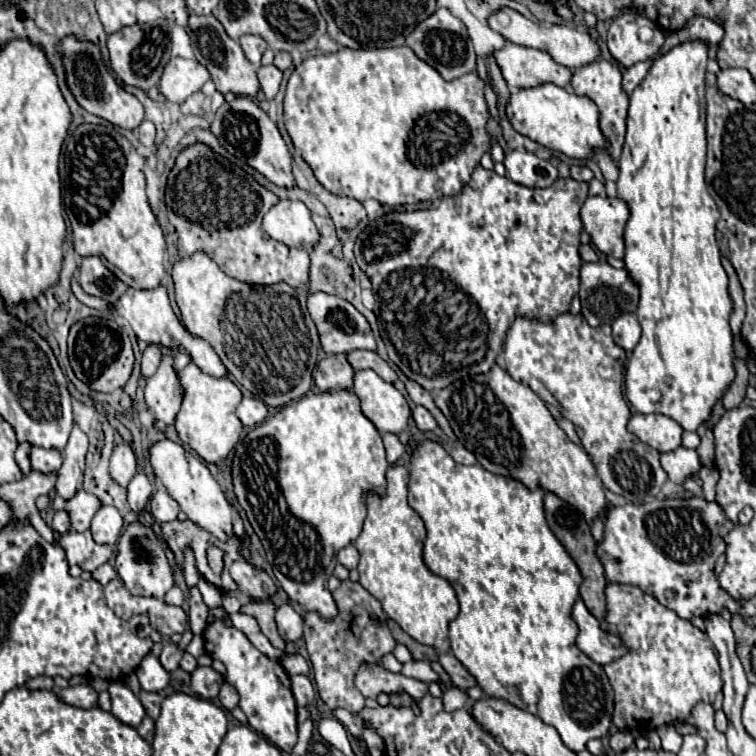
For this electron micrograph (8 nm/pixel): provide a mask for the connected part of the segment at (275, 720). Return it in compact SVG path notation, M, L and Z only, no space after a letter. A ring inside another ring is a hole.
M216 618L204 628L206 652L226 666L226 682L240 694L238 706L248 716L250 726L268 738L274 746L290 752L298 740L296 732L296 702L290 690L290 676L278 660L262 654L242 630L226 626L224 620Z

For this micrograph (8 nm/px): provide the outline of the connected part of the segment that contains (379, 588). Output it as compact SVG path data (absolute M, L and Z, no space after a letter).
M390 466L386 472L386 492L380 496L376 492L370 492L366 498L366 520L362 526L360 536L356 538L354 546L360 552L360 562L358 562L358 572L360 572L360 584L376 598L380 600L384 612L388 614L388 618L392 618L394 622L400 624L400 628L404 632L408 632L414 640L418 640L420 644L432 646L436 648L440 654L450 650L450 642L448 642L448 622L454 620L458 616L458 598L454 588L450 586L448 580L432 574L424 560L422 560L422 546L426 540L426 528L422 518L408 506L408 470L404 466Z

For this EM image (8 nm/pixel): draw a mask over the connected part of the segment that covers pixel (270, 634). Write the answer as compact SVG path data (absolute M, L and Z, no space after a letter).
M252 600L248 606L242 606L240 612L242 612L242 614L250 614L250 616L256 618L256 622L258 622L262 634L270 640L270 644L272 644L274 648L280 648L280 650L286 648L286 642L280 638L280 634L278 634L278 630L276 630L276 622L274 622L274 612L276 612L276 608L274 608L272 602L268 602L268 600L266 600L266 602Z

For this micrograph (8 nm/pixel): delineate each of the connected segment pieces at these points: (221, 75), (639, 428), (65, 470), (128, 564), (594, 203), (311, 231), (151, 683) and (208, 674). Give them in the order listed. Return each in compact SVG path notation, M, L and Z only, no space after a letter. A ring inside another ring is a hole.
M190 12L188 14L188 36L192 40L196 60L208 68L216 88L222 94L234 92L234 94L244 94L244 96L256 96L258 86L260 86L258 76L256 76L256 68L244 56L238 40L228 38L226 30L212 14L192 14Z
M634 414L628 430L658 452L670 452L680 446L682 426L664 414Z
M74 426L70 440L64 448L64 464L58 470L58 482L56 482L56 492L62 498L72 498L82 488L86 450L88 450L88 438L78 426Z
M130 522L124 530L124 548L118 552L116 558L116 570L122 578L124 586L138 596L154 596L164 598L164 594L174 586L174 568L172 560L168 562L166 548L158 540L152 528L144 526L142 522Z
M590 196L582 206L582 222L592 242L600 252L614 258L624 258L624 226L628 218L628 204L620 198Z
M280 200L272 210L264 216L264 230L270 238L288 244L290 248L298 250L312 250L320 234L310 218L310 210L304 202L294 200Z
M148 654L142 664L138 666L136 670L136 676L140 680L140 686L142 690L146 692L160 692L168 686L170 678L168 678L168 672L162 668L160 660L154 656L154 654Z
M198 666L194 672L192 672L192 680L190 680L190 688L206 698L206 700L214 700L218 696L218 690L222 686L224 678L222 674L218 674L216 670L212 668L204 668L204 666Z

